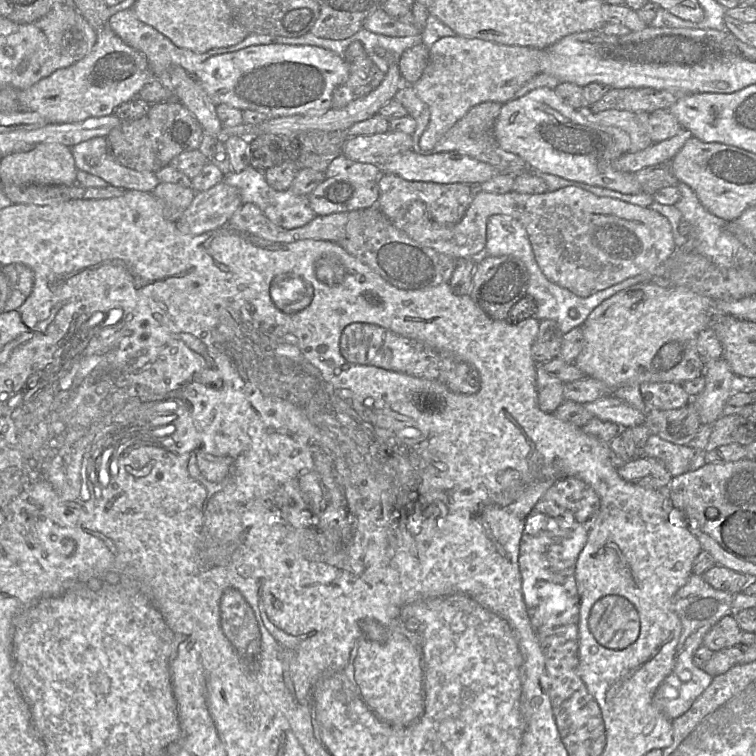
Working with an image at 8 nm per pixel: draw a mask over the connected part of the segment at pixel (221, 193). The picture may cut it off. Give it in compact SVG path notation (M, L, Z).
M220 182L196 193L176 224L182 233L200 235L227 224L241 204L240 191Z

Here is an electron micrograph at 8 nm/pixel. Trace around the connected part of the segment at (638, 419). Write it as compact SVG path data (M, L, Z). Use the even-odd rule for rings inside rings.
M610 395L584 404L585 408L603 421L613 422L621 428L632 428L645 423L646 414L626 401Z

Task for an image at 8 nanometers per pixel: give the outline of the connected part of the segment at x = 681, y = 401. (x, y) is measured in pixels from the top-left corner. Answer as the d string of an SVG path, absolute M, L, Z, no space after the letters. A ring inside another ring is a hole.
M644 382L640 391L647 410L672 410L685 406L692 398L682 384L673 382Z

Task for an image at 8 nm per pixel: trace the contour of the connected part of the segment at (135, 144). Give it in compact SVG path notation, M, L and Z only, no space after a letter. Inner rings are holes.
M172 99L151 104L148 113L141 119L122 121L107 135L110 151L123 166L136 171L151 171L156 173L170 164L170 161L182 152L199 149L204 130L196 117L179 101Z

